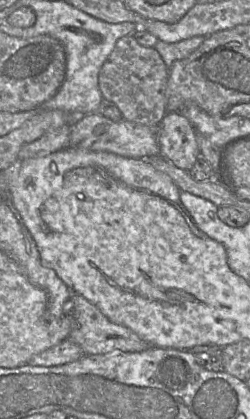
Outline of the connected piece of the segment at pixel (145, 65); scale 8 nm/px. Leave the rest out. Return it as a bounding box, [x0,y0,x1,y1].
[99,35,169,129]

